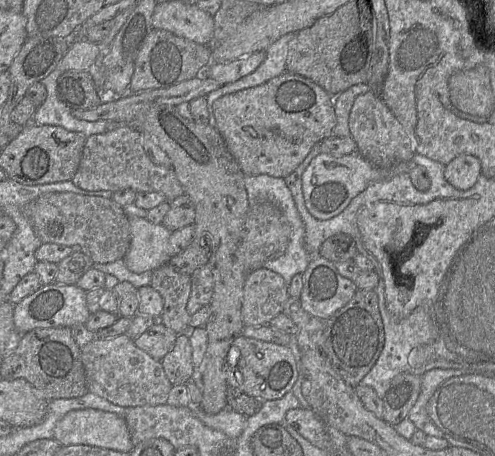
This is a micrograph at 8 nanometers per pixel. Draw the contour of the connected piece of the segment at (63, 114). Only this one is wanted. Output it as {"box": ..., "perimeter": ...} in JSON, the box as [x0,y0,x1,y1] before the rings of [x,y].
{"box":[32,67,108,136],"perimeter":[[[58,67],[41,82],[46,88],[47,97],[42,105],[36,108],[32,123],[38,125],[61,126],[69,131],[80,132],[85,136],[102,134],[107,130],[108,121],[86,121],[76,118],[72,110],[58,97],[57,83],[62,75]]]}

